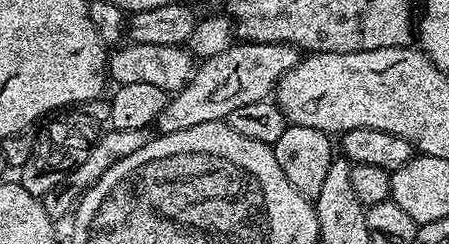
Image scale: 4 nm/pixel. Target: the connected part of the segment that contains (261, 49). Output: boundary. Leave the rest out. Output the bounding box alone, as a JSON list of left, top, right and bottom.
[155,43,299,134]

